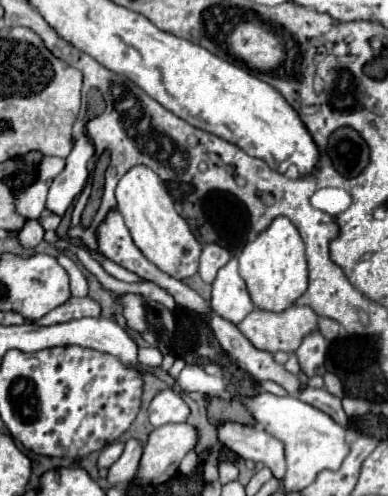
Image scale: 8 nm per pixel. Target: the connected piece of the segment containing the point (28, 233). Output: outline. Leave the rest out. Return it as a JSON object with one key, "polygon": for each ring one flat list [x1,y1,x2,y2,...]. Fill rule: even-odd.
{"polygon":[[28,219,26,225,22,227,22,231,18,233,18,241,20,241,22,247,26,247,26,249,36,247,42,239,44,239,44,227,40,225,38,219]]}

